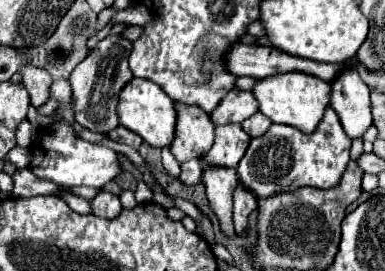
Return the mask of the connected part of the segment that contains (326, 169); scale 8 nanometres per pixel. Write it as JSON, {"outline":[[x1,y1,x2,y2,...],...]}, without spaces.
{"outline":[[327,108,313,134,303,134,297,128,283,124,271,124,263,136,251,138,245,156,237,164,237,178,245,190,255,194,255,198,269,198,273,194,297,190,301,186,327,190,341,182,349,162,349,148,351,140,341,130,335,110]]}

